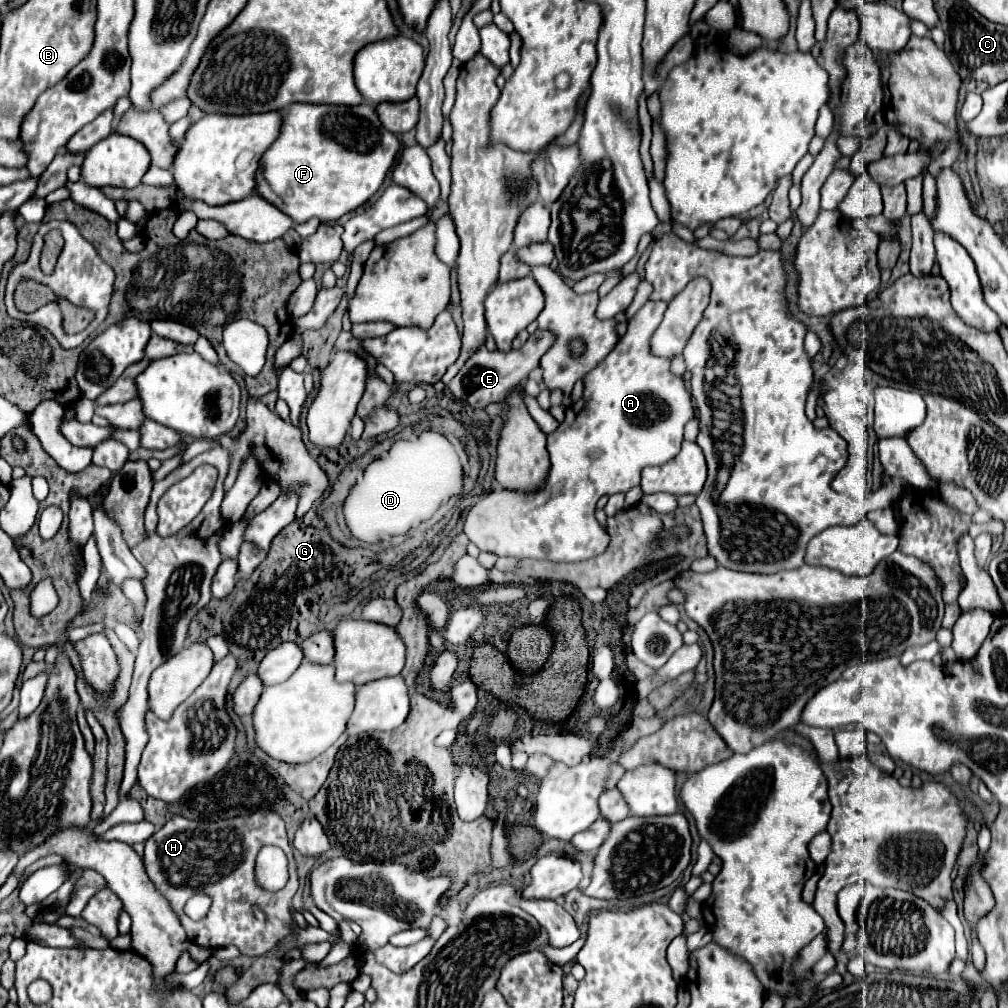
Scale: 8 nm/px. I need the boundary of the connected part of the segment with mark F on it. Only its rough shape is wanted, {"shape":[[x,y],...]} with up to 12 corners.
{"shape":[[291,104],[257,192],[293,222],[377,194],[401,140],[373,104]]}

